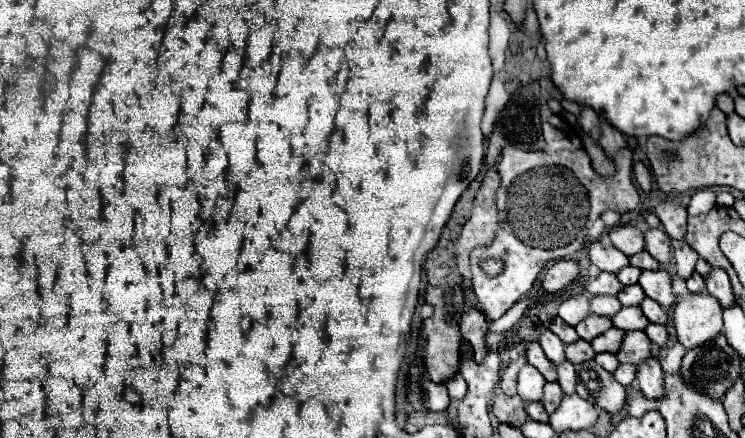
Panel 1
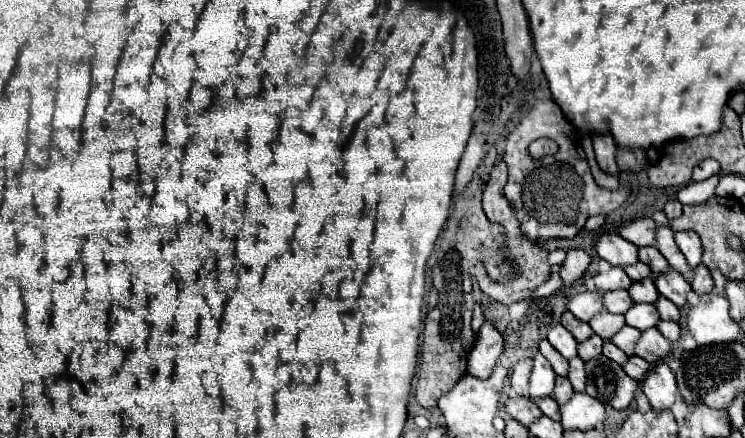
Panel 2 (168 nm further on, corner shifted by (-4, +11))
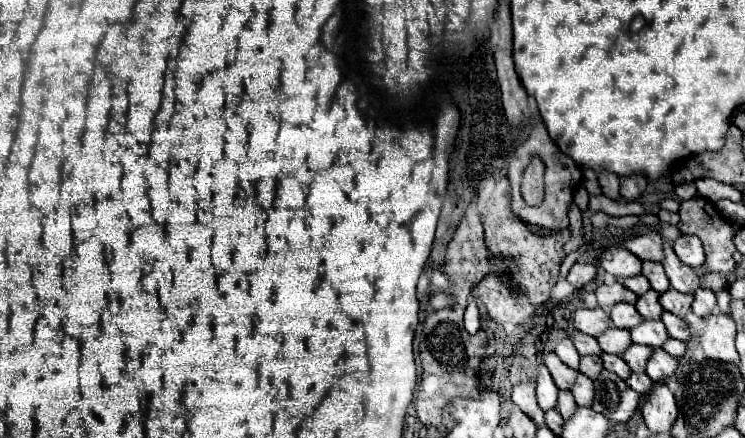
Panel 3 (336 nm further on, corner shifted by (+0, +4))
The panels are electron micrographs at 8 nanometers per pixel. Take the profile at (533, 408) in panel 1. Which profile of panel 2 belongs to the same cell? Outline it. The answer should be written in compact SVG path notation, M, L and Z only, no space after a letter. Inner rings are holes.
M543 397L543 399L539 401L539 409L543 411L543 415L547 415L547 417L551 417L551 419L555 419L555 421L561 419L561 415L559 415L559 405L553 401L553 397Z

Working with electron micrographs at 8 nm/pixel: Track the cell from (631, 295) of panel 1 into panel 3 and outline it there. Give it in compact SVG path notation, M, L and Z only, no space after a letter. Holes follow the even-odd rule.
M647 290L643 296L637 298L637 304L635 304L637 312L643 318L659 318L661 312L663 312L663 308L661 308L661 304L659 304L657 298L659 298L659 294L655 290Z

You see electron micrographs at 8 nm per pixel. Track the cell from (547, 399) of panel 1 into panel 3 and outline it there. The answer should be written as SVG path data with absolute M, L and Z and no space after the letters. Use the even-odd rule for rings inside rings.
M561 390L561 392L559 392L559 402L557 402L555 410L567 420L567 418L575 412L575 408L577 408L577 404L575 404L571 392L569 392L569 390Z

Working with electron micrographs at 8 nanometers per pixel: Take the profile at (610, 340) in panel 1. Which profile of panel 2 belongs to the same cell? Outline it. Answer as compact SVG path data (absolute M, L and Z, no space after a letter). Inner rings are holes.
M625 325L611 341L613 341L621 351L625 351L625 353L631 357L631 355L635 355L635 345L637 345L639 337L641 337L641 333L639 333L635 327Z

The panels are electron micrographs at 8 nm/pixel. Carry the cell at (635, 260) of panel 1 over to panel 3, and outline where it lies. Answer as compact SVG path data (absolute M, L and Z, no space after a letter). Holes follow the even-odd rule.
M643 262L643 272L641 274L649 280L649 284L651 284L651 288L655 292L661 294L661 292L665 292L669 288L669 280L667 280L665 270L663 270L663 266L659 262Z

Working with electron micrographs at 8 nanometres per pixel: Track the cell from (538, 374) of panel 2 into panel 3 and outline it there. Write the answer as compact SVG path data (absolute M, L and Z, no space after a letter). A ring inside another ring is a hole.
M541 364L541 366L537 368L535 384L537 384L535 392L537 392L537 402L539 402L539 406L541 406L543 410L555 408L559 388L555 386L555 382L553 382L553 378L551 378L551 374L549 374L549 370L547 370L545 364Z

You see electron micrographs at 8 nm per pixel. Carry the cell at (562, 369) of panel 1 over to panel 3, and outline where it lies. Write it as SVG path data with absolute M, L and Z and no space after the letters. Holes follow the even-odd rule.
M579 374L571 392L575 396L577 406L591 406L591 402L593 402L593 380L589 376Z

